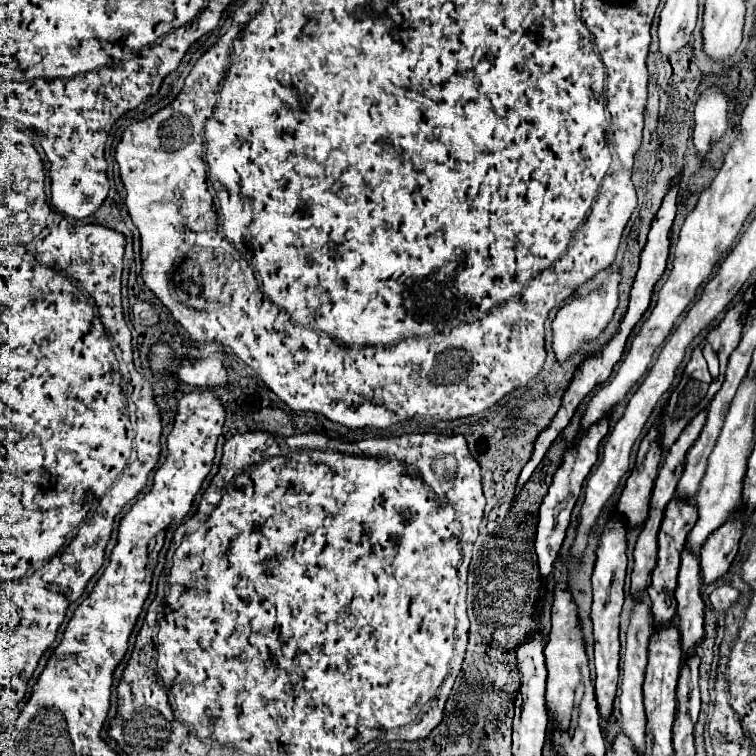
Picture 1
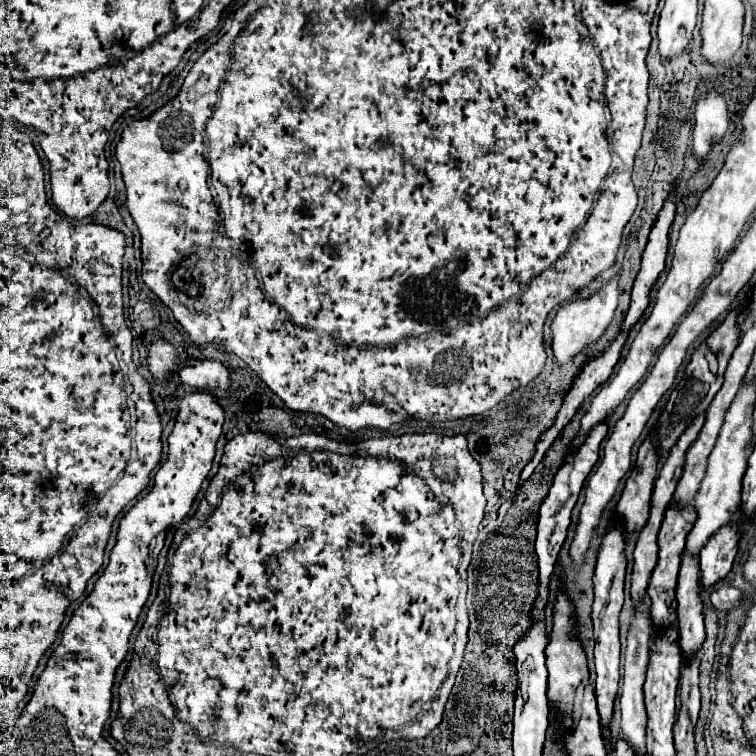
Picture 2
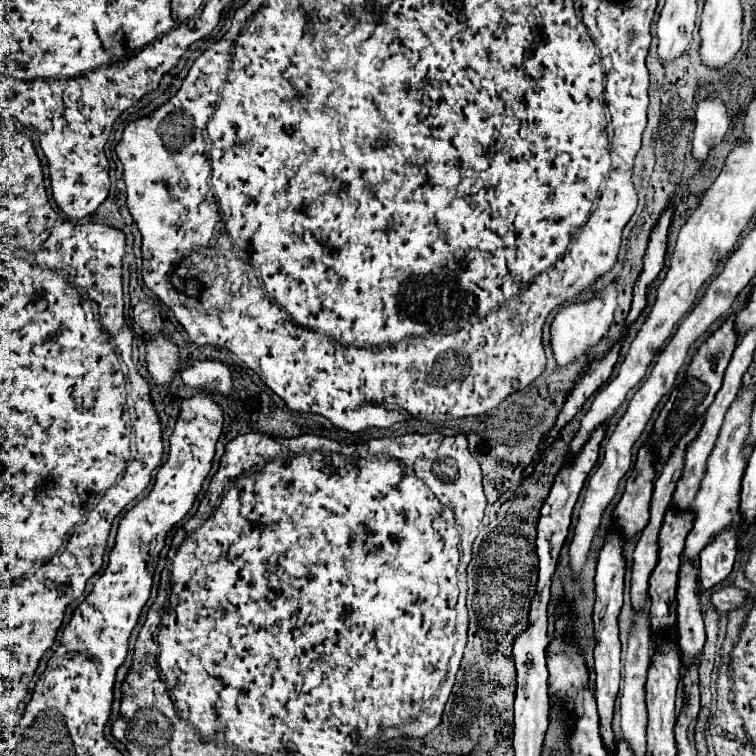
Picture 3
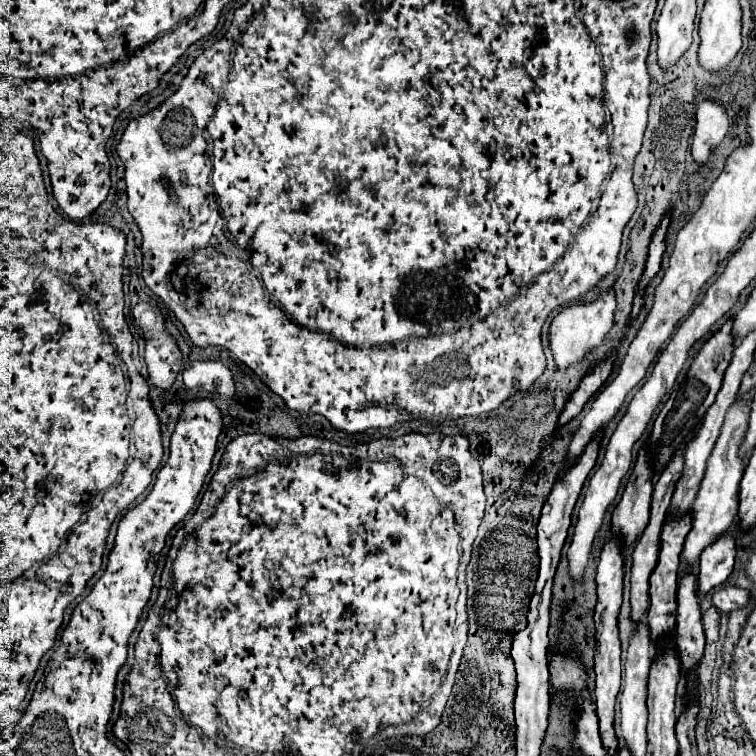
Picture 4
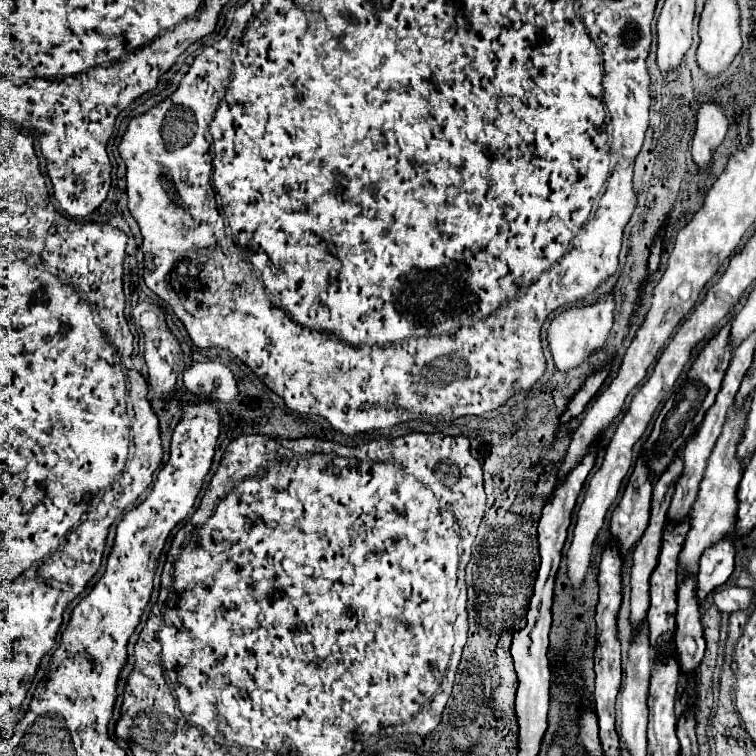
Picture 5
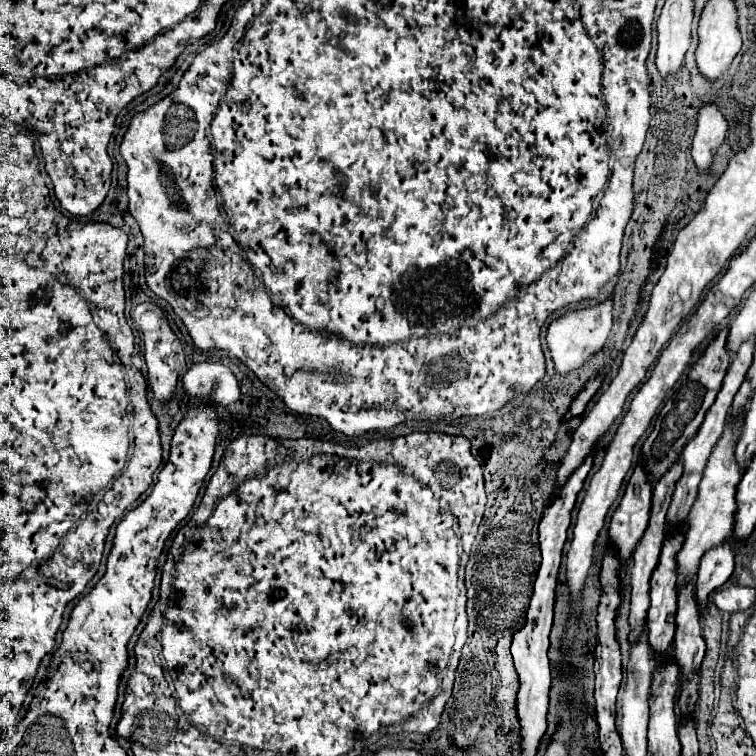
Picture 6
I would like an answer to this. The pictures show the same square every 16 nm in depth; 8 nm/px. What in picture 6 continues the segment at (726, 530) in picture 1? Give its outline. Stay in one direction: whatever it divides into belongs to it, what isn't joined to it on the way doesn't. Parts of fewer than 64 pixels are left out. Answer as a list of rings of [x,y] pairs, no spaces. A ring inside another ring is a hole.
[[[730,542],[720,544],[702,556],[698,578],[694,584],[696,586],[694,596],[698,600],[698,608],[702,614],[706,612],[708,594],[714,592],[716,588],[720,588],[730,578],[732,570],[734,570],[734,550],[732,550]]]

